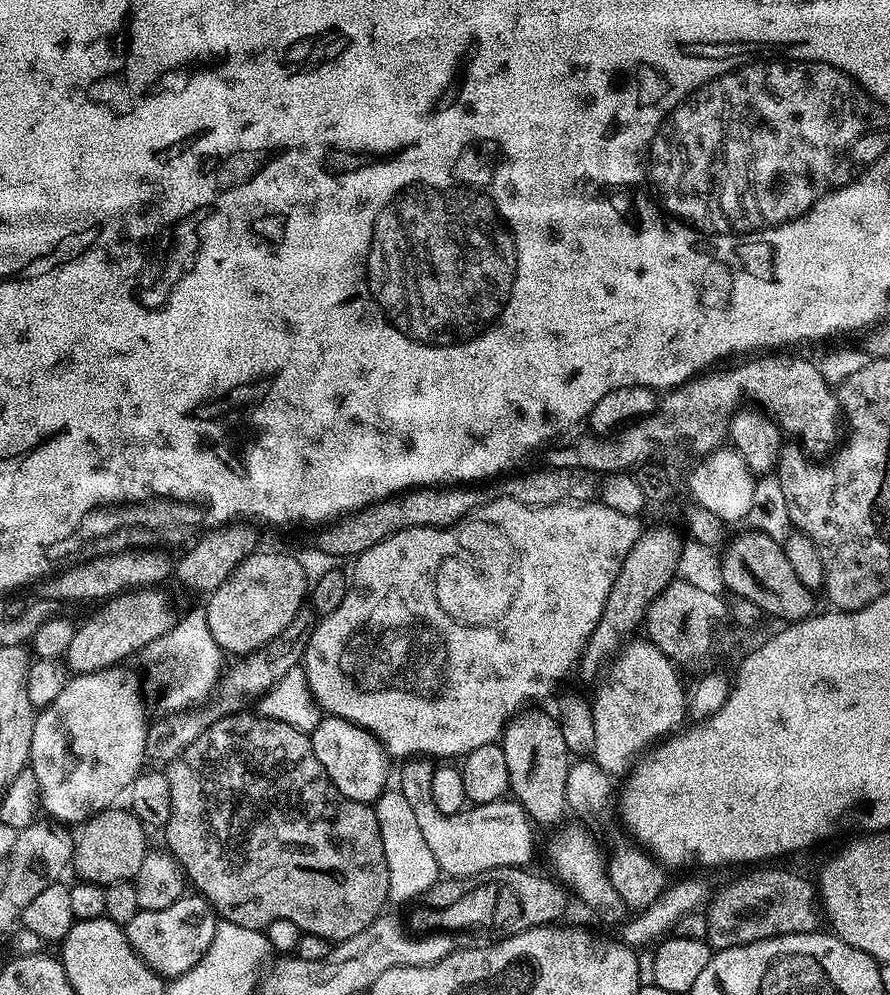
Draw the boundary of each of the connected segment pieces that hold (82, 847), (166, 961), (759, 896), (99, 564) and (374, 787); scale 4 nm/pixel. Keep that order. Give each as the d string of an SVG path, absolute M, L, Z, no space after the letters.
M113 806L85 820L73 845L72 868L79 879L110 885L115 881L135 879L145 854L150 850L147 827L127 807Z
M185 894L174 902L174 906L166 906L166 910L146 910L141 908L128 924L123 925L126 938L132 948L147 964L165 978L175 978L186 974L210 950L210 942L214 942L214 930L218 923L216 909L209 900L200 894Z
M768 870L755 876L746 876L724 889L707 905L707 941L713 949L733 948L759 940L770 940L775 936L806 934L821 927L822 908L818 903L818 892L808 880L792 872Z
M136 550L140 552L110 553L107 556L95 556L72 567L62 570L58 575L58 584L49 583L46 596L52 600L98 600L102 602L128 591L144 590L155 587L164 579L169 579L172 566L160 550Z
M325 715L310 735L314 754L318 762L322 762L322 770L326 770L330 782L334 782L346 798L354 798L363 804L372 804L380 799L386 791L387 784L384 783L388 780L390 757L369 732L337 716Z

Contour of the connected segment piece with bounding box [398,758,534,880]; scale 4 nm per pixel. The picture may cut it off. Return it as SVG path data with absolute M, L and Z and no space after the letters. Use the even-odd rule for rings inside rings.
M412 758L405 761L404 768L400 772L400 784L398 790L406 798L406 802L413 807L414 818L421 827L422 838L426 846L433 851L435 860L439 864L441 873L447 877L455 877L461 880L468 880L470 876L479 877L484 871L490 871L496 866L520 866L527 867L534 854L534 826L525 814L525 810L514 800L496 801L479 805L471 805L458 814L443 814L435 805L431 795L431 779L434 766L431 761L424 758Z

